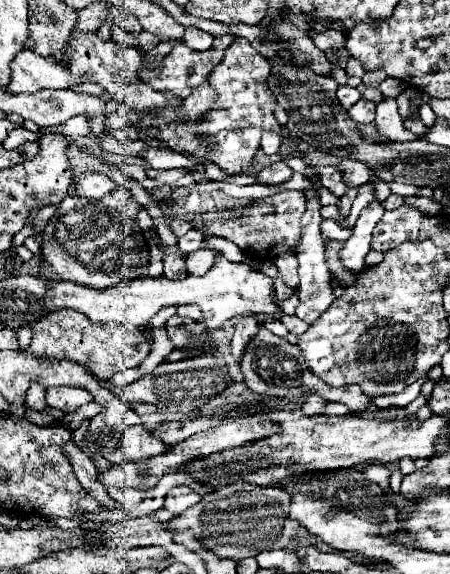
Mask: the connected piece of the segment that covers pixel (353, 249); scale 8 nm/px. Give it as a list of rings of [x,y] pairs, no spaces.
[[[374,197],[374,201],[362,209],[354,229],[352,229],[352,237],[344,243],[342,251],[340,251],[340,259],[344,263],[344,267],[348,267],[350,271],[360,271],[364,265],[364,257],[370,251],[370,241],[372,241],[372,231],[376,227],[376,223],[382,219],[384,215],[384,205]]]

